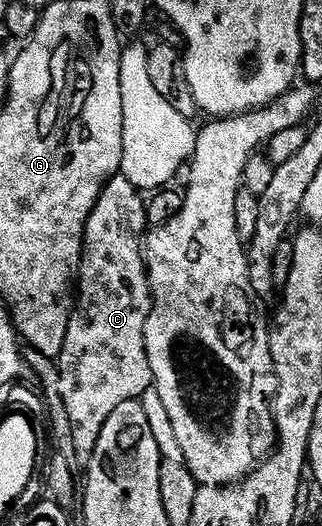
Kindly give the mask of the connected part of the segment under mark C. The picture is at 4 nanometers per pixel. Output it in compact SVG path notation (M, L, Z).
M117 175L111 177L111 179L104 184L103 191L98 195L98 203L86 223L84 250L80 256L78 292L74 297L72 318L66 327L66 343L62 343L62 351L58 358L58 394L62 399L62 403L65 404L66 413L69 415L71 430L74 435L74 449L77 451L76 460L80 463L87 463L88 460L92 458L94 447L98 447L98 435L102 431L106 419L110 419L110 411L114 411L114 407L118 407L118 403L126 403L127 401L143 398L145 391L153 388L150 359L146 355L146 335L144 334L146 331L146 323L148 322L148 310L152 308L152 289L148 285L148 266L144 264L144 254L142 252L142 238L149 228L148 216L144 210L145 204L145 194L141 192L141 190L136 189L134 183L130 183L130 179L126 179L122 175Z

